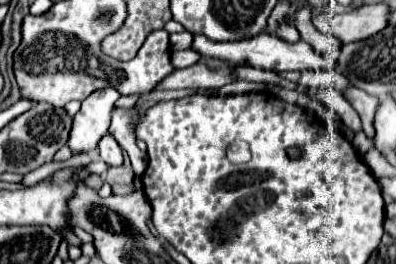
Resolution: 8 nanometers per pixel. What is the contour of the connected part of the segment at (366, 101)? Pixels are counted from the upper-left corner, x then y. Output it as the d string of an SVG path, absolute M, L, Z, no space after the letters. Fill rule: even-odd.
M350 87L344 97L346 97L346 99L352 103L352 107L358 111L358 115L360 115L360 119L362 119L364 133L374 141L374 115L376 115L376 109L378 109L378 105L380 105L380 99L368 95L366 91L356 89L356 87Z

